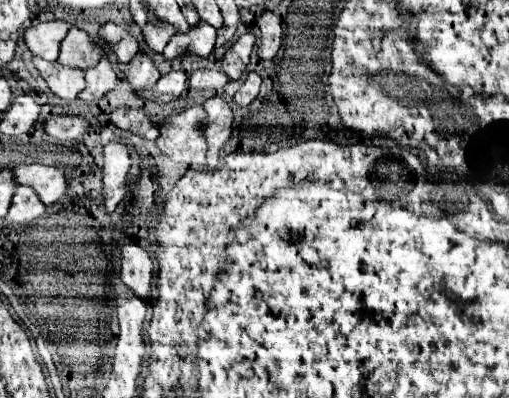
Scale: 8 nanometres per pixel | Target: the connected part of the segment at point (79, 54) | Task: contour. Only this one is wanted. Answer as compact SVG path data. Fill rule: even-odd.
M73 26L61 42L59 62L65 66L87 70L89 66L95 66L99 62L101 54L103 46L99 42L93 42L85 30Z

